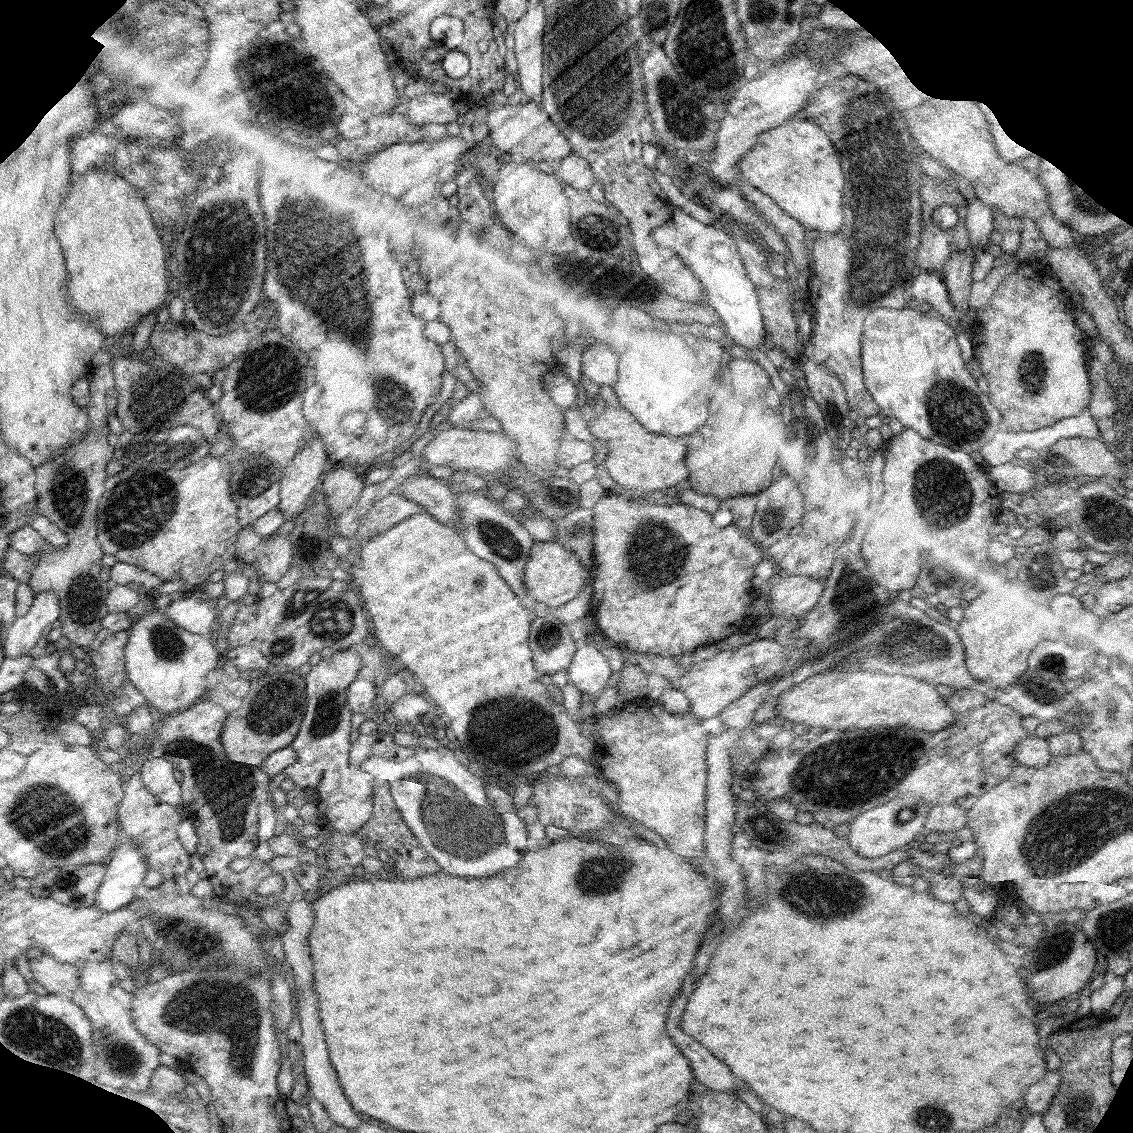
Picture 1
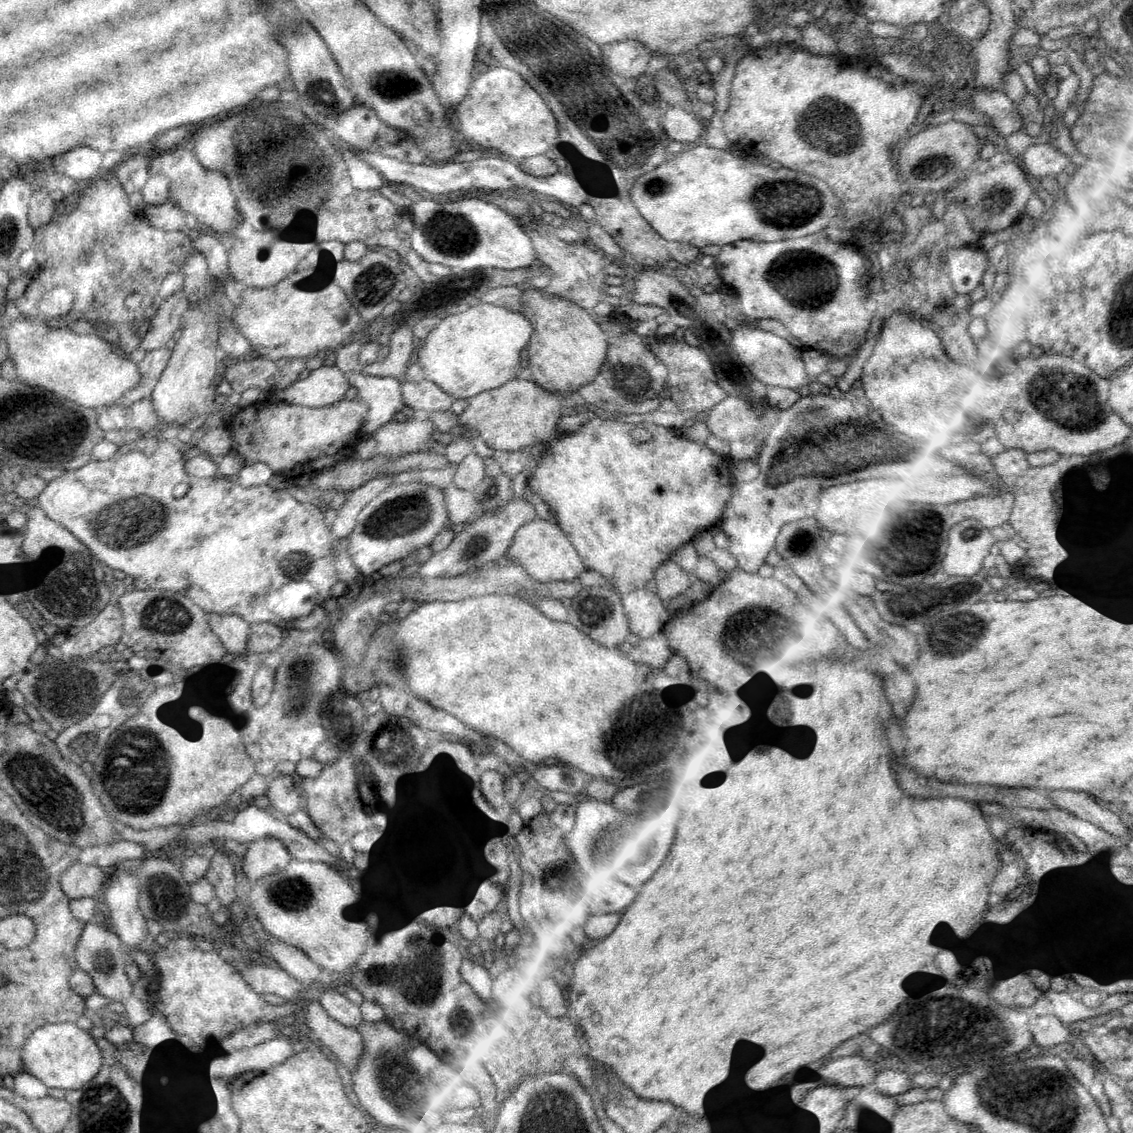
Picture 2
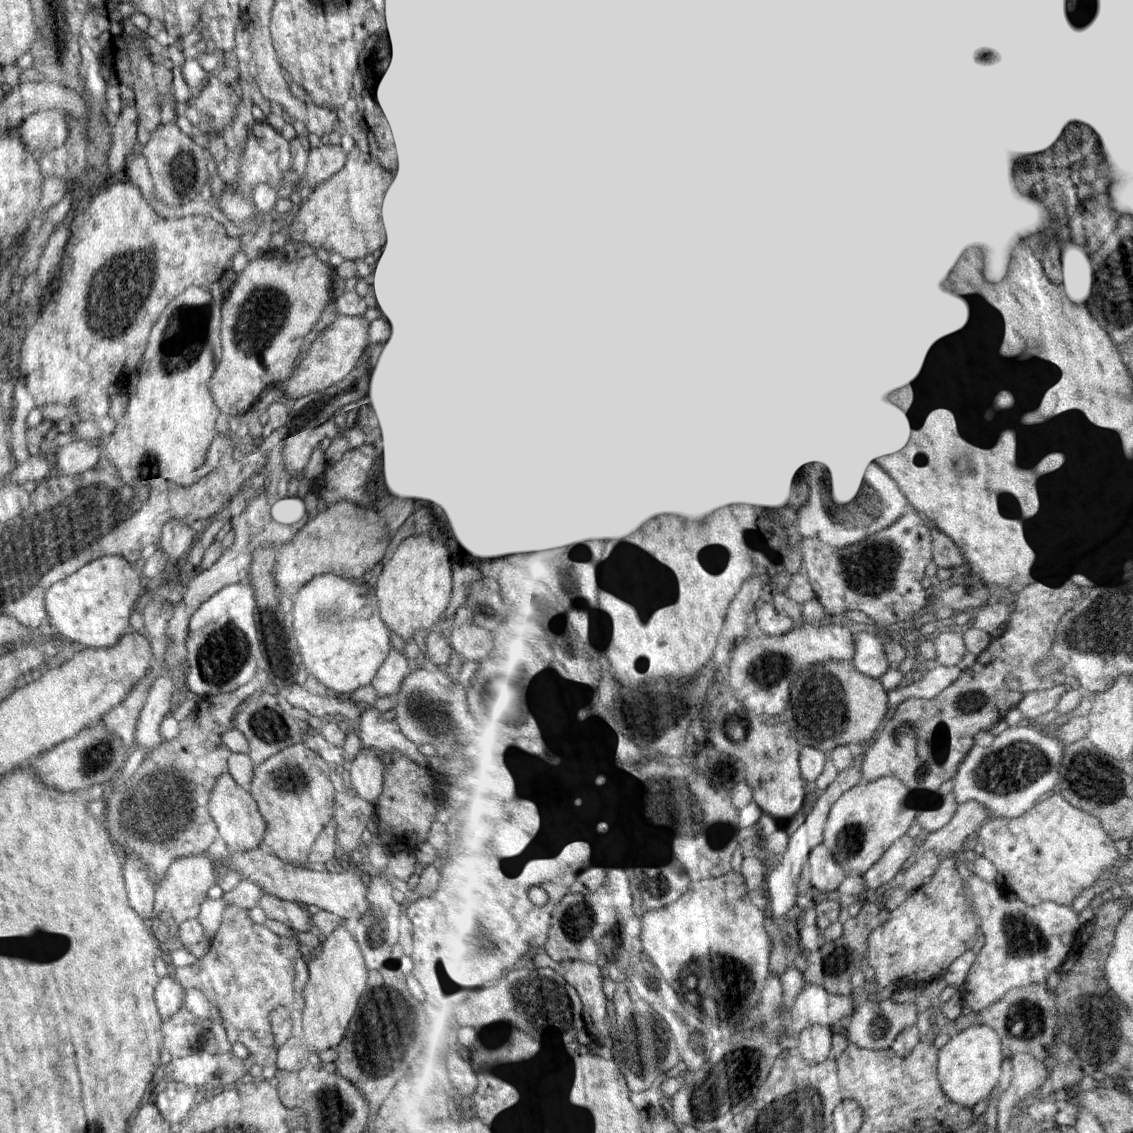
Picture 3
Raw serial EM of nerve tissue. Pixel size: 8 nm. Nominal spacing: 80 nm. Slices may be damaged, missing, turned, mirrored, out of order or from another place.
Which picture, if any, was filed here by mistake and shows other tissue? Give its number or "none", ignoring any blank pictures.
none

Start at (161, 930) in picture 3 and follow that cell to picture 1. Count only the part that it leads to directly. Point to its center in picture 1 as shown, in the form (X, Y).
(528, 35)

